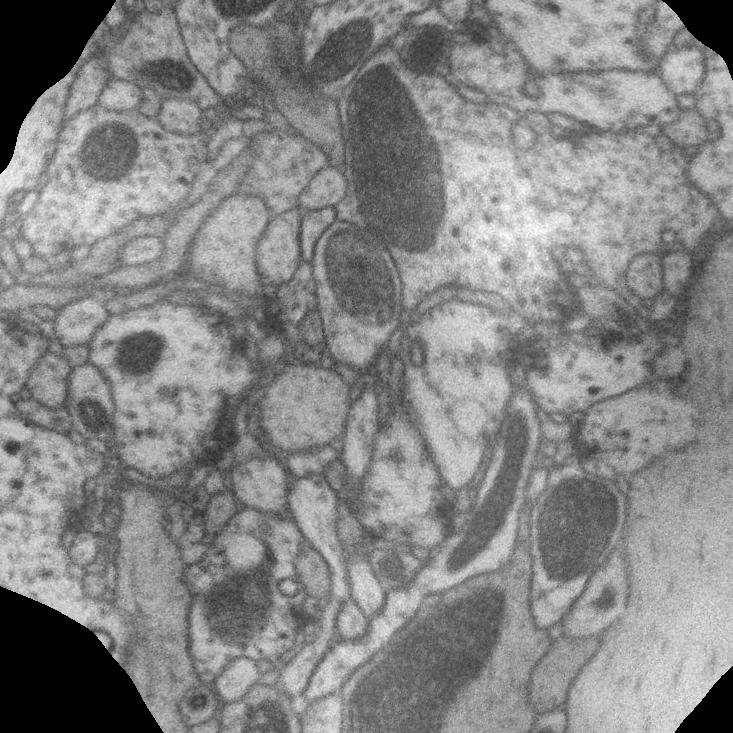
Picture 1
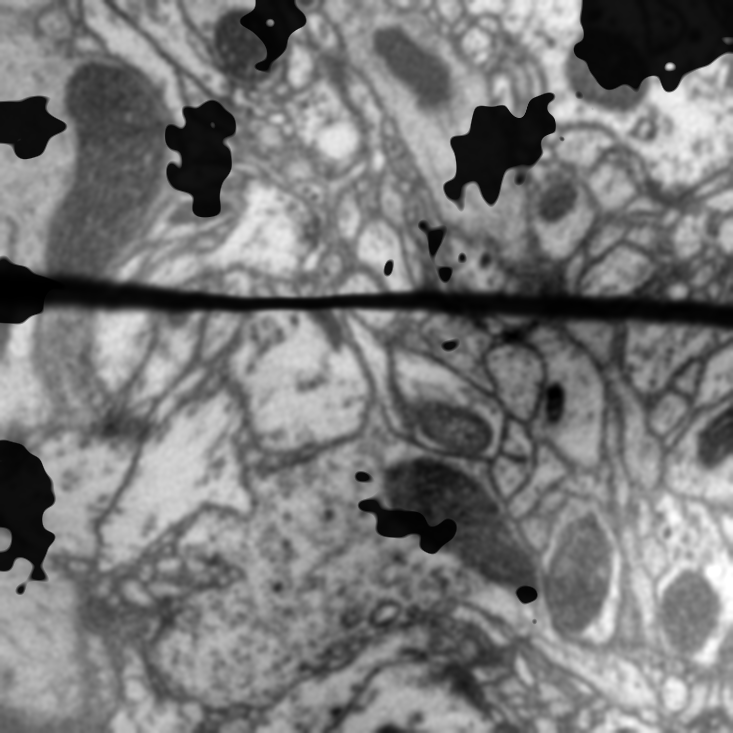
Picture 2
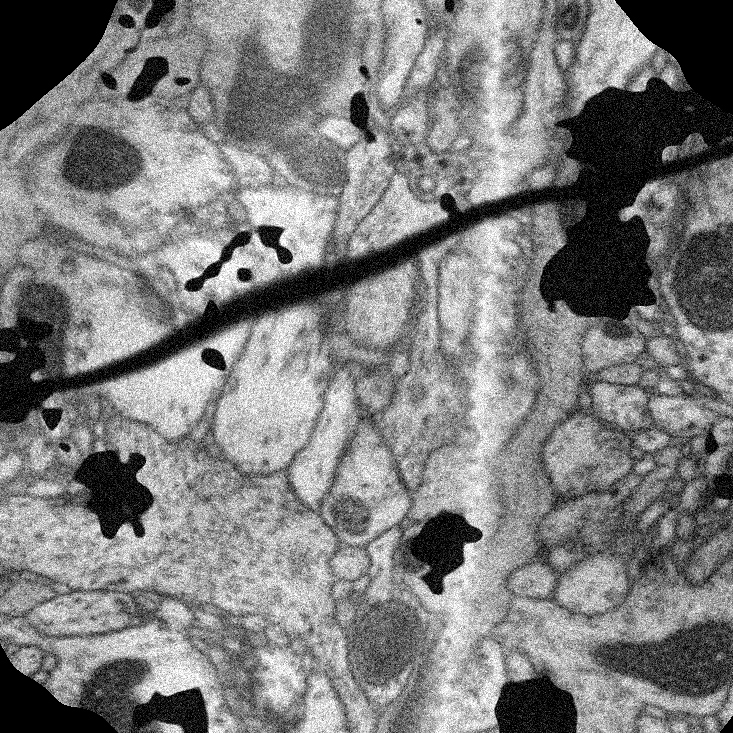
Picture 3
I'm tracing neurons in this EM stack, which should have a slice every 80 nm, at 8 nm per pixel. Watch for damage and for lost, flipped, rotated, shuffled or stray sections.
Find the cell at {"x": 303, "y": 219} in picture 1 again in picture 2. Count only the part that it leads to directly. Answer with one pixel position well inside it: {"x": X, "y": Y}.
{"x": 519, "y": 443}

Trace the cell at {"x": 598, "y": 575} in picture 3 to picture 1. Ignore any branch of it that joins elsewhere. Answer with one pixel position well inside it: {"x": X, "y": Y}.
{"x": 119, "y": 94}

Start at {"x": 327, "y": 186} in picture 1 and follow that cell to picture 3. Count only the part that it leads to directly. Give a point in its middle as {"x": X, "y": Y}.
{"x": 351, "y": 564}

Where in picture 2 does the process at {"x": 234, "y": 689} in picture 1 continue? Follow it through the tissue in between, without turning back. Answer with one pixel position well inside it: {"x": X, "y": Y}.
{"x": 302, "y": 72}

